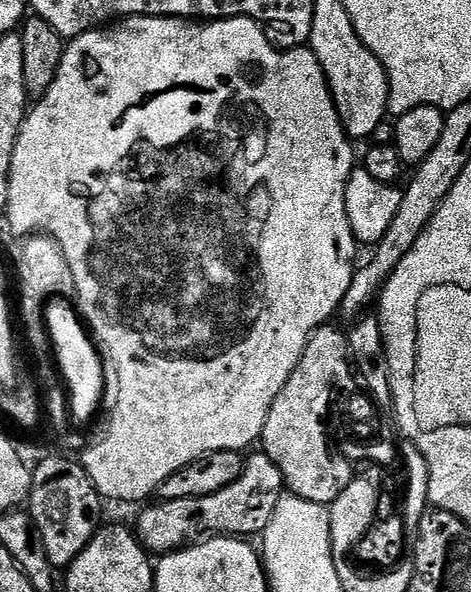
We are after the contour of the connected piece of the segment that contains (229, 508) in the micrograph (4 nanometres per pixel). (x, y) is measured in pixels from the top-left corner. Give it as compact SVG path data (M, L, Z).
M263 453L256 454L245 459L245 472L219 493L198 499L157 501L154 507L147 508L138 517L135 526L135 534L141 540L141 546L160 557L188 547L202 537L257 537L264 533L286 485L275 461Z

